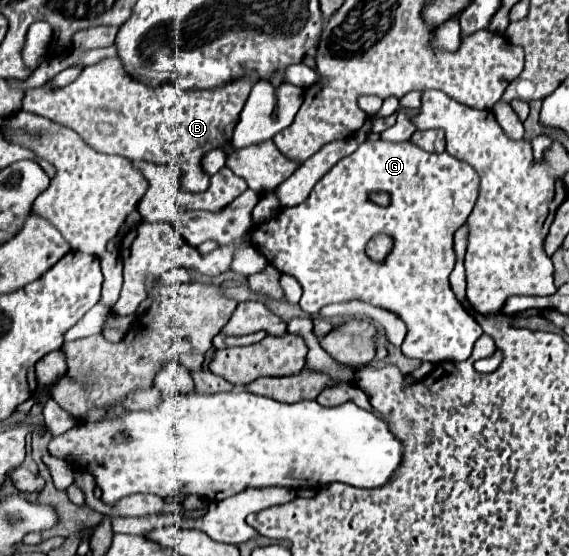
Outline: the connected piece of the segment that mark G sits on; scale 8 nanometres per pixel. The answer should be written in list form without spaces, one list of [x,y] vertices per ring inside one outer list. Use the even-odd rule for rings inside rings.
[[[376,140],[376,142],[362,142],[358,146],[356,152],[352,152],[350,156],[342,158],[312,190],[312,194],[298,206],[292,206],[292,208],[280,208],[278,214],[268,220],[268,222],[262,222],[258,226],[254,226],[252,230],[252,246],[264,254],[264,258],[278,270],[278,272],[284,272],[284,274],[290,274],[294,276],[300,286],[304,288],[304,294],[302,294],[302,300],[300,300],[300,306],[304,312],[308,314],[318,314],[318,310],[326,304],[334,304],[334,302],[350,302],[350,300],[362,300],[362,302],[368,302],[372,306],[378,306],[378,308],[384,308],[384,310],[390,310],[394,312],[398,318],[404,320],[406,328],[408,328],[408,334],[406,334],[406,352],[404,356],[408,358],[418,358],[418,360],[426,360],[426,362],[440,362],[440,360],[454,360],[454,362],[460,362],[460,360],[468,360],[470,354],[472,354],[472,348],[474,348],[474,342],[484,334],[480,324],[462,308],[462,304],[456,300],[450,284],[448,284],[448,276],[454,268],[454,248],[452,248],[452,236],[454,232],[466,222],[468,214],[472,212],[474,208],[474,202],[478,198],[478,174],[474,172],[474,168],[470,168],[466,162],[450,156],[448,152],[442,152],[442,154],[428,154],[420,148],[416,148],[414,144],[410,142],[398,142],[398,144],[390,144],[390,142],[382,142],[382,140]],[[378,192],[386,192],[390,196],[390,204],[388,206],[380,206],[376,202],[372,202],[372,194],[378,194]],[[380,234],[386,234],[392,238],[392,250],[388,252],[388,258],[384,258],[382,262],[376,262],[372,258],[366,256],[366,246],[368,242],[374,238],[374,236],[380,236]]]

